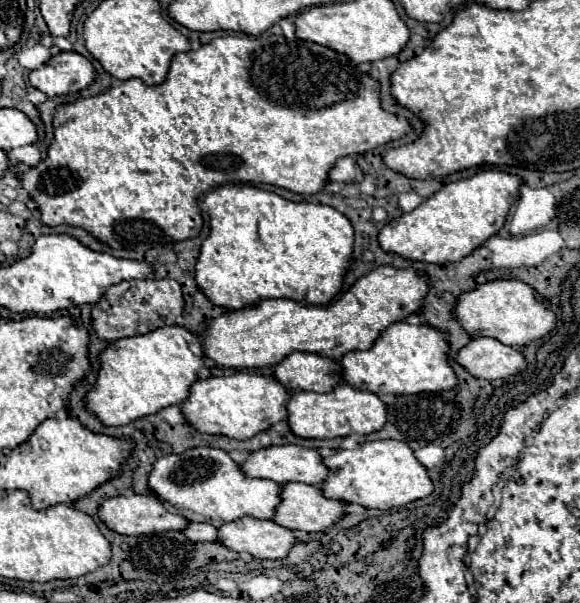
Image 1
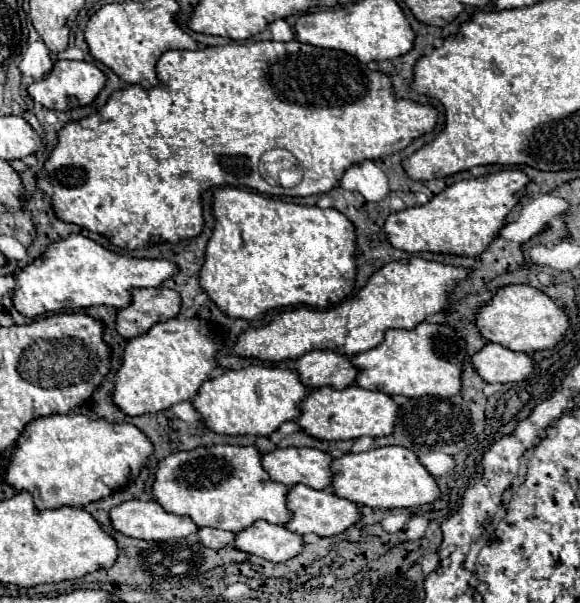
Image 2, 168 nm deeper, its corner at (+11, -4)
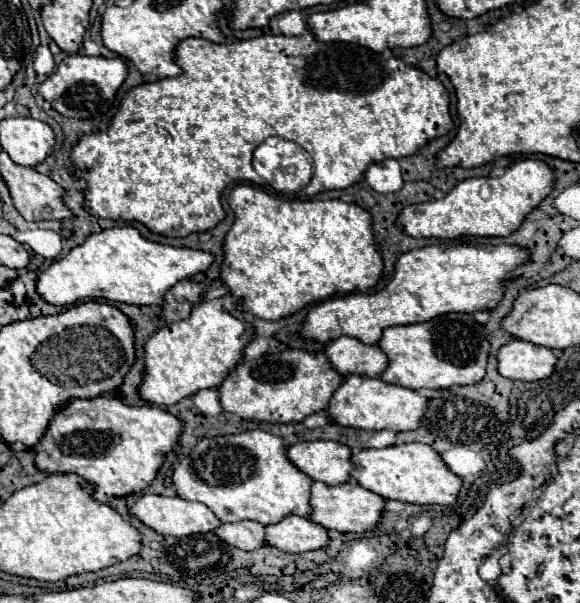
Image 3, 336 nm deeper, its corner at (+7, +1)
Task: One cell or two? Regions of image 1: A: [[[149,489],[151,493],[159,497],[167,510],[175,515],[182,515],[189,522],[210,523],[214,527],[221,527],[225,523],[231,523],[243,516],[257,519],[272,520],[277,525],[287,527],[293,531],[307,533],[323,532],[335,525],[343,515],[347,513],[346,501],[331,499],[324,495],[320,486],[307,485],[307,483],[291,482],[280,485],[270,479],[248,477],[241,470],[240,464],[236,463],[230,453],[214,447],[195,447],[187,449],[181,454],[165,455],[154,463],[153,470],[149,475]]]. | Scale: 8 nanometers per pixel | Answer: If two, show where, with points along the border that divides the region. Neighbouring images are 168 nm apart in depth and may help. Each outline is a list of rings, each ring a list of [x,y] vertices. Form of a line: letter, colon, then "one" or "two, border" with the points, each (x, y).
A: two, border (282, 485), (280, 503), (276, 507), (272, 519)

